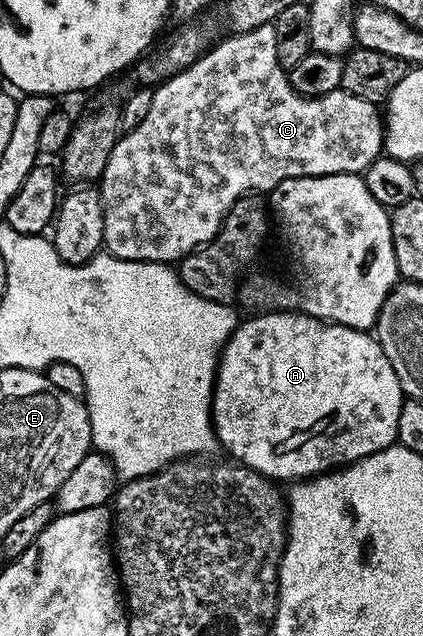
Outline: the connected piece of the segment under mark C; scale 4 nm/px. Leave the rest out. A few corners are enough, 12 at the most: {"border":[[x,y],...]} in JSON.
{"border":[[272,24],[153,88],[99,181],[111,256],[172,265],[241,196],[364,173],[383,112],[300,96]]}

